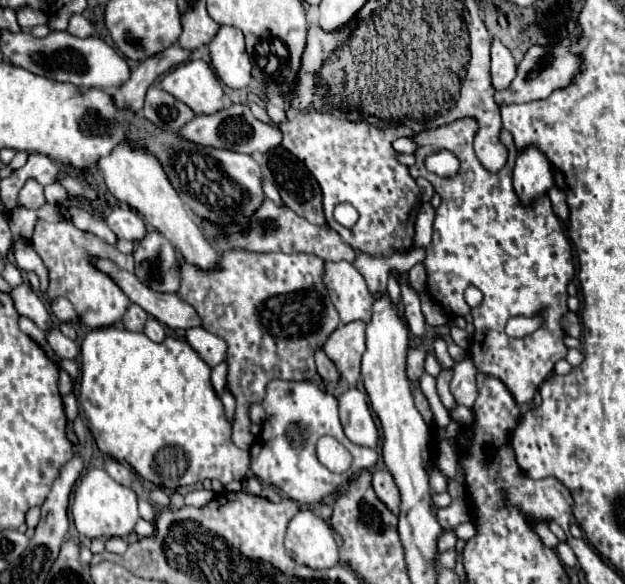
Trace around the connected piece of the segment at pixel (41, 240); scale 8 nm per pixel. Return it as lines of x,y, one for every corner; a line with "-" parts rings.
38,219
34,227
34,235
30,239
30,247
40,255
40,259
44,261
44,267
48,269
48,279
50,279
48,291
46,291
48,299
56,299
60,295
70,299
76,307
80,321
92,329
108,327
122,319
124,311
130,305
130,299
114,283
114,279
98,271
88,259
88,255
124,255
114,245
108,245
94,233
80,231
78,227
72,225
72,221
48,223

